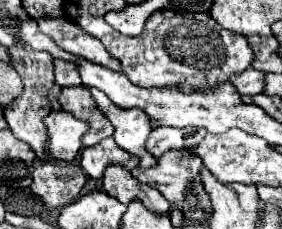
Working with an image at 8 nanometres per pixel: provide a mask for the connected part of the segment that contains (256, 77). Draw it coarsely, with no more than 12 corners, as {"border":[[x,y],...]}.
{"border":[[250,67],[232,75],[230,83],[240,95],[258,95],[264,75]]}

